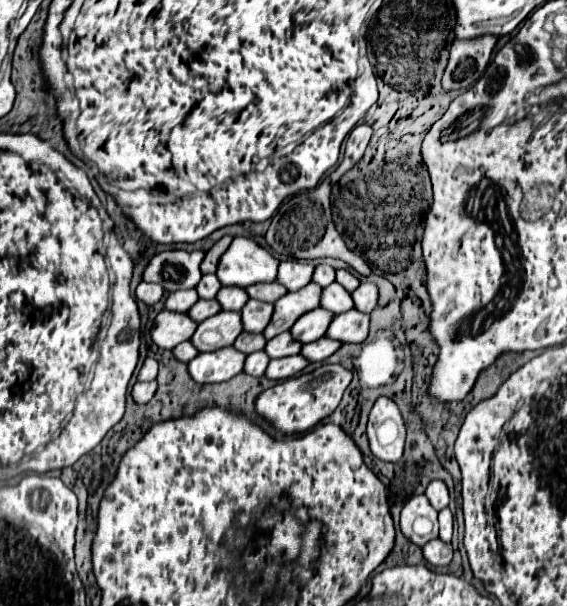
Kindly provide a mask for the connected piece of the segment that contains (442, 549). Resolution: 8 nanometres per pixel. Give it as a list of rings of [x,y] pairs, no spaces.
[[[438,538],[428,542],[424,548],[424,558],[432,564],[432,566],[448,566],[450,560],[452,560],[452,546],[450,544],[444,544],[440,542]]]

